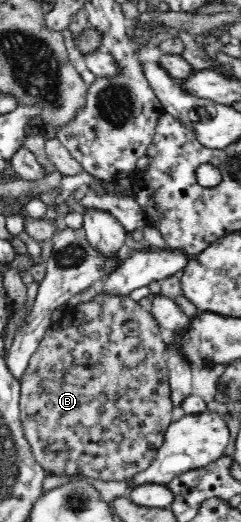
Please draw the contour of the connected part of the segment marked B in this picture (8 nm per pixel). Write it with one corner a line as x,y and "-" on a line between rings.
98,293
90,302
74,307
70,317
66,315
64,321
50,325
30,359
25,377
19,380
24,435
46,473
124,481
150,465
174,413
164,338
152,315
128,294

